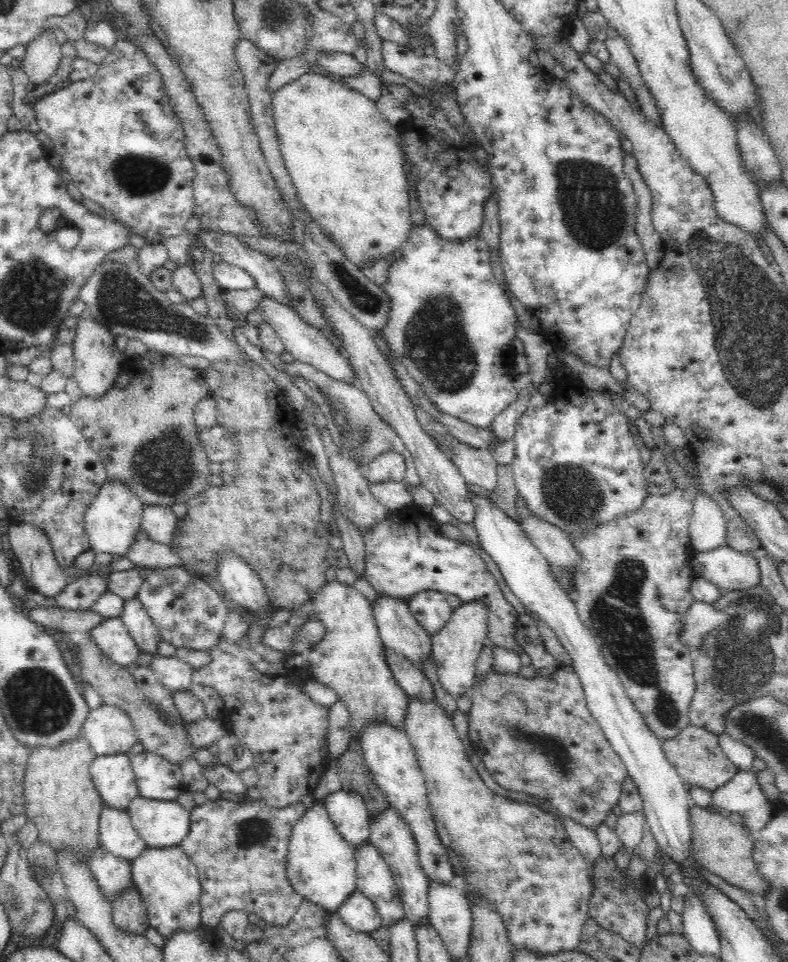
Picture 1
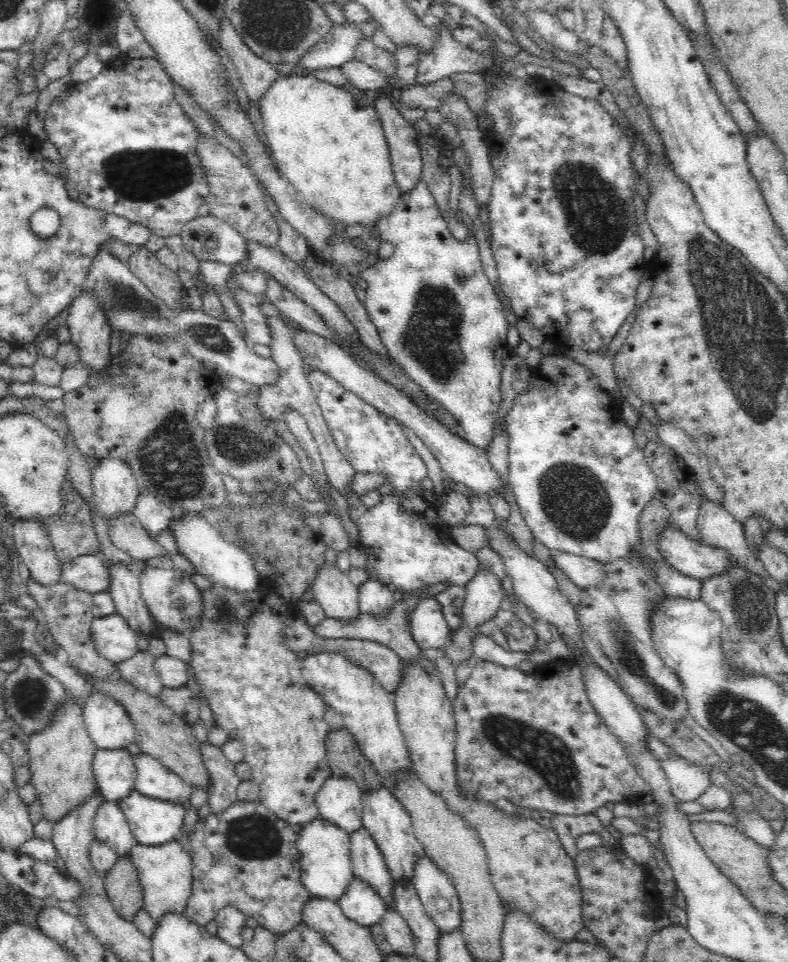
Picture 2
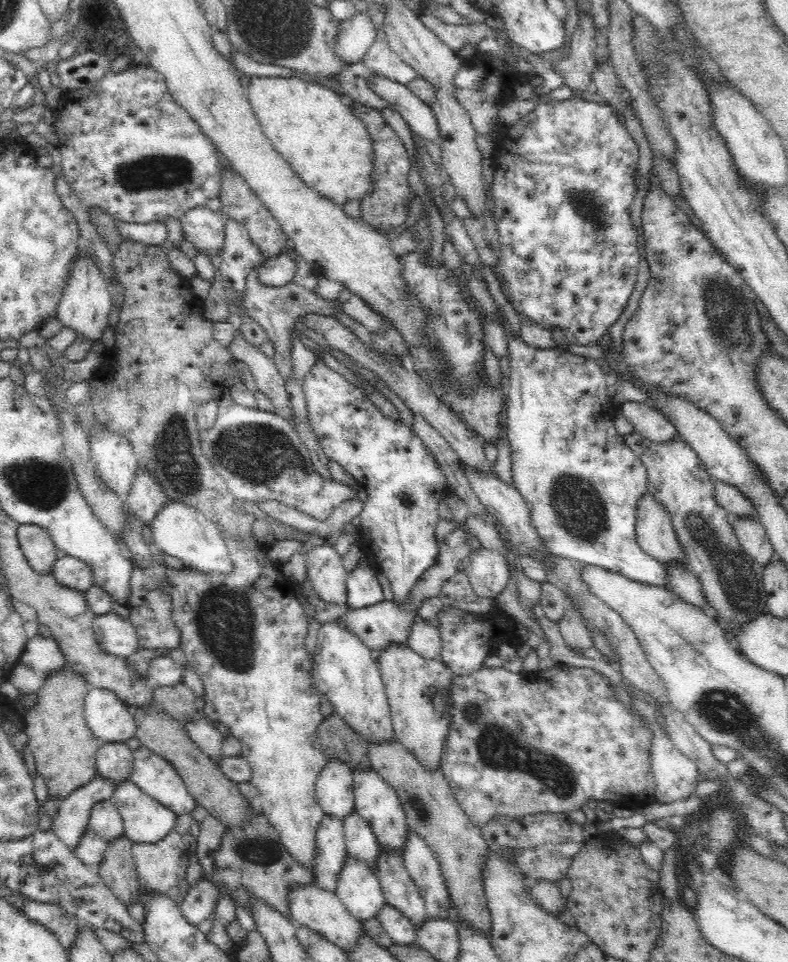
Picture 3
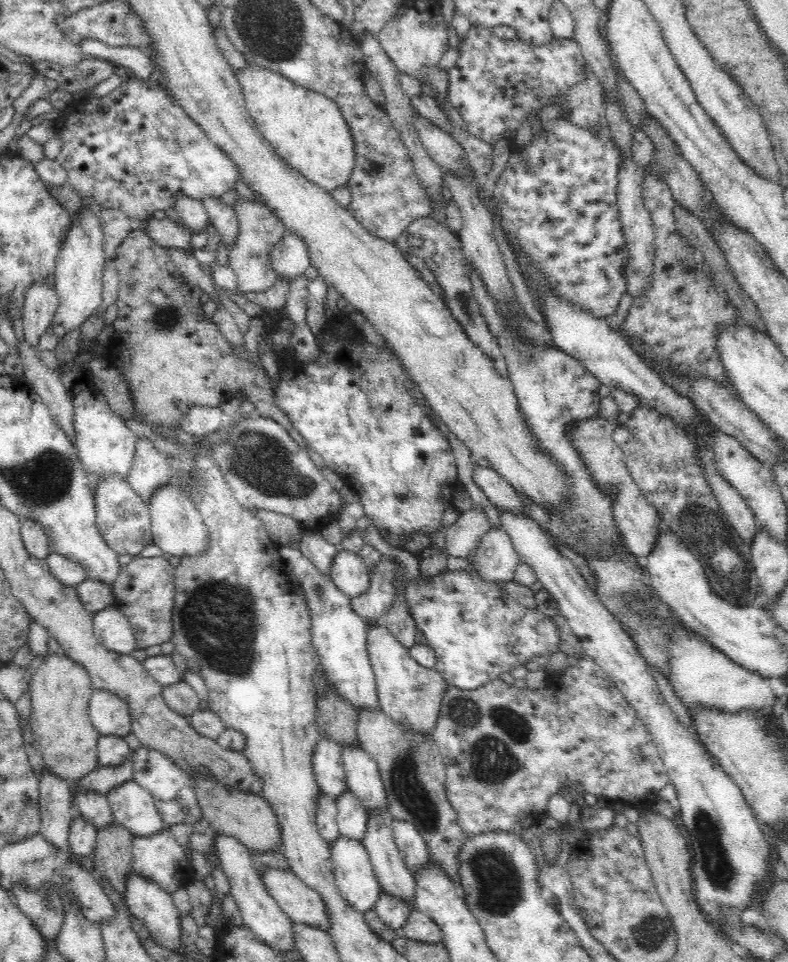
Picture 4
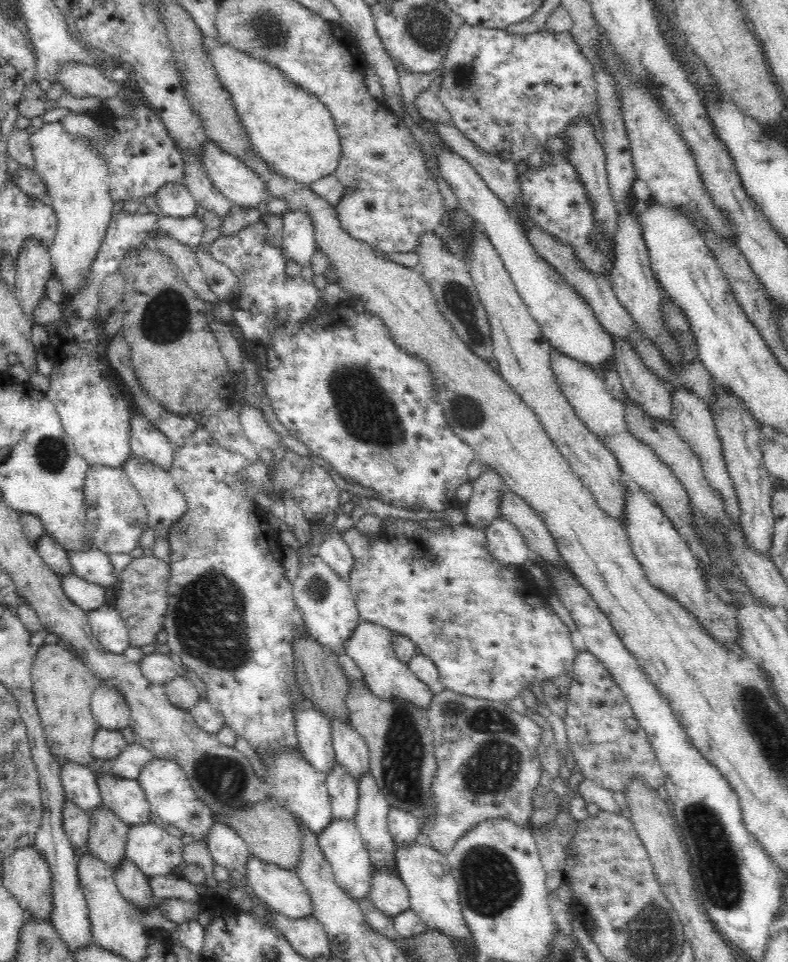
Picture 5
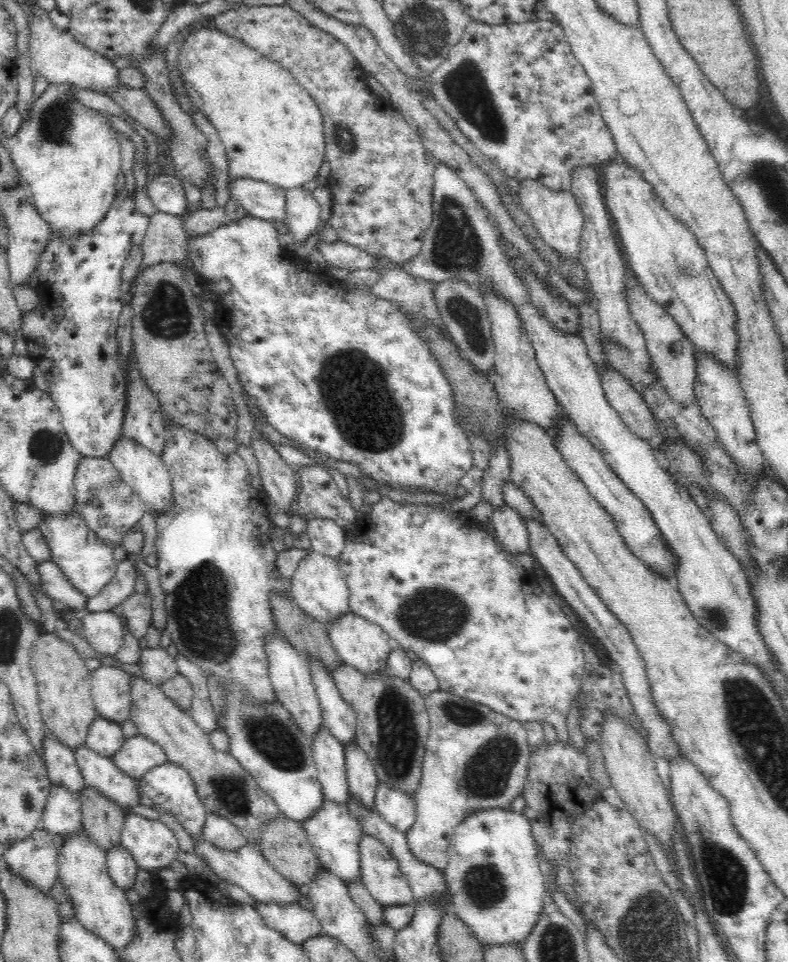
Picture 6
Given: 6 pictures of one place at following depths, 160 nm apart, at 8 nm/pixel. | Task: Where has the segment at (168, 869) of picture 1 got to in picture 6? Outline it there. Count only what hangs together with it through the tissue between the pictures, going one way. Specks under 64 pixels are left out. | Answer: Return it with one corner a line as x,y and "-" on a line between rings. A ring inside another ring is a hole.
138,814
125,816
120,842
131,852
139,868
152,873
170,866
176,860
179,846
167,825

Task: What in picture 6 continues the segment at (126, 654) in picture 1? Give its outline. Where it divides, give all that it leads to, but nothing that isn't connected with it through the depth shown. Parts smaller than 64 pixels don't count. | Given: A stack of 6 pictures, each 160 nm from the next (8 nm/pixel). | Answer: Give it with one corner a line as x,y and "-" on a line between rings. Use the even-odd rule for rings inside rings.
112,611
85,612
82,615
83,638
97,654
113,656
122,648
124,626

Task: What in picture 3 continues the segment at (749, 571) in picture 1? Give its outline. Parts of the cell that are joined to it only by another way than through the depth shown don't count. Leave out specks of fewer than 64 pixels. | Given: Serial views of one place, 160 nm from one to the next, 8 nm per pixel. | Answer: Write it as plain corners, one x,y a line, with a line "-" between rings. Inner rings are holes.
649,492
636,502
634,535
638,547
662,562
687,562
666,509

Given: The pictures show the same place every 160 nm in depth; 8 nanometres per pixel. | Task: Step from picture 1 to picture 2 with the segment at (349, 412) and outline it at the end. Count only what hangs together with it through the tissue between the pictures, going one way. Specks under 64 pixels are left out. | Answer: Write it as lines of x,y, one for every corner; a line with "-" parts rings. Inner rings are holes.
98,244
98,252
91,262
83,290
92,293
100,301
113,330
156,339
180,339
192,356
217,376
226,372
256,387
273,385
278,380
278,365
271,358
256,355
251,345
244,343
241,333
231,321
214,318
201,309
187,308
170,313
166,304
153,296
141,280
132,274
125,261
110,255
111,252
104,244

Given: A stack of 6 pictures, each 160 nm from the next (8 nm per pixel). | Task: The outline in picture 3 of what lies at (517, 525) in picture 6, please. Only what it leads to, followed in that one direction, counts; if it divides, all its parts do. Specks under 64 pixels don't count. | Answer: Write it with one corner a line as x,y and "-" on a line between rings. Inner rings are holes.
484,547
471,552
464,569
474,592
482,598
496,598
510,578
506,554

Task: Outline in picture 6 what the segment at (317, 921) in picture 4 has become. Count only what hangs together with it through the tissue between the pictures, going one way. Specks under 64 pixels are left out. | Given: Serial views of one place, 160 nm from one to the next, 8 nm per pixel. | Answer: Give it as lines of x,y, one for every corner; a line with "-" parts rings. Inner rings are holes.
202,833
190,834
190,837
194,844
193,853
204,862
204,865
211,868
220,881
240,886
250,896
254,896
257,902
275,902
284,906
290,902
303,901
303,889
275,872
259,848
244,845
238,850
224,850
208,842

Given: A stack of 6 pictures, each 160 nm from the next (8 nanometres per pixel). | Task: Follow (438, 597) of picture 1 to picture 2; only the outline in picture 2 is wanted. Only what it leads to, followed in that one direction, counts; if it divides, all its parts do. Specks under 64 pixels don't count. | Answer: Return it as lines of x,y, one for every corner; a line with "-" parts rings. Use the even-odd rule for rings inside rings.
432,595
422,599
411,612
410,627
420,652
429,648
442,649
451,639
451,629
442,615
442,605

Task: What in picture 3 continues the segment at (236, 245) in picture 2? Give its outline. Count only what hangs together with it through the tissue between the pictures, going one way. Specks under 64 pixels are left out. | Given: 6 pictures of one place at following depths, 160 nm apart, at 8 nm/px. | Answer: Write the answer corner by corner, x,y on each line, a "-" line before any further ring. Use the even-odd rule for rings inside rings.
206,205
190,208
179,218
186,240
206,255
218,252
221,255
224,244
224,223
220,212
214,212

